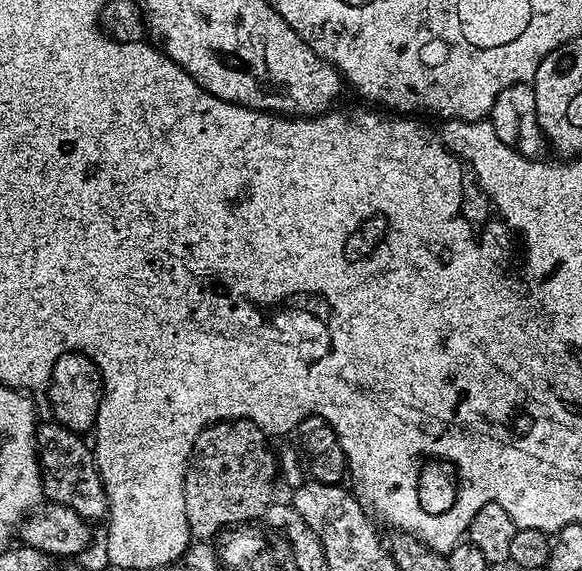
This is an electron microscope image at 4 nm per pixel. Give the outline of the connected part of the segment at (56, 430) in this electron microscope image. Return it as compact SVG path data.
M41 422L37 426L37 460L41 464L41 485L45 496L52 503L75 510L75 514L84 520L96 522L100 516L102 519L109 507L109 499L105 496L105 487L90 441L82 433L73 432L67 426L48 423Z

